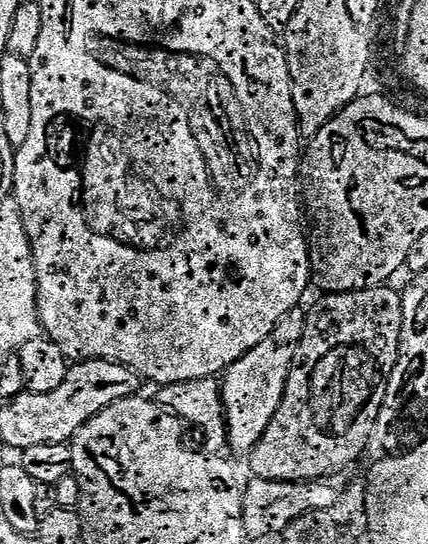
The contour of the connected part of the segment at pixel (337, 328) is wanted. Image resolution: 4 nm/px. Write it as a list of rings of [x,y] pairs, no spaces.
[[[376,284],[326,294],[305,313],[303,334],[326,334],[334,340],[335,347],[360,346],[364,350],[384,350],[382,358],[377,360],[382,360],[381,367],[387,376],[398,362],[403,316],[402,295],[390,287],[388,284]]]

